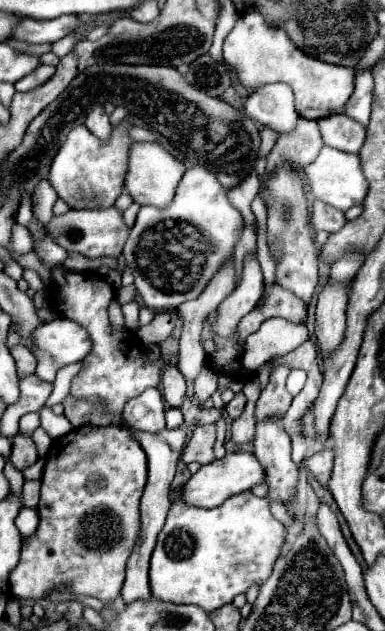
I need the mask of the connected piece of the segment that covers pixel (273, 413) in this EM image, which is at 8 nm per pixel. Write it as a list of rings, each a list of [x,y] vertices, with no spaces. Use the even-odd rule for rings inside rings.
[[[280,366],[274,370],[274,374],[270,376],[270,382],[266,386],[266,390],[262,390],[258,402],[256,402],[256,422],[262,422],[264,418],[284,418],[292,396],[286,390],[286,376],[288,376],[290,368]]]

